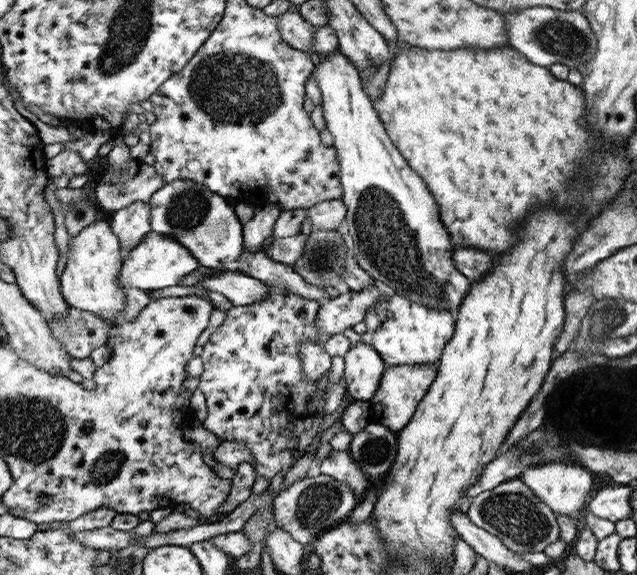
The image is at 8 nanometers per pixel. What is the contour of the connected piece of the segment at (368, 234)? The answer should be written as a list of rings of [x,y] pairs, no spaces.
[[[337,48],[319,57],[319,60],[315,61],[314,70],[313,76],[322,95],[326,128],[334,138],[333,147],[339,156],[339,175],[344,189],[341,199],[347,212],[345,224],[357,264],[368,272],[377,284],[392,293],[408,297],[419,305],[425,305],[427,309],[449,311],[456,316],[465,296],[471,291],[473,281],[454,264],[455,246],[449,232],[439,220],[437,202],[423,184],[421,176],[417,176],[417,172],[385,132],[379,113],[365,93],[362,73],[356,65]]]

